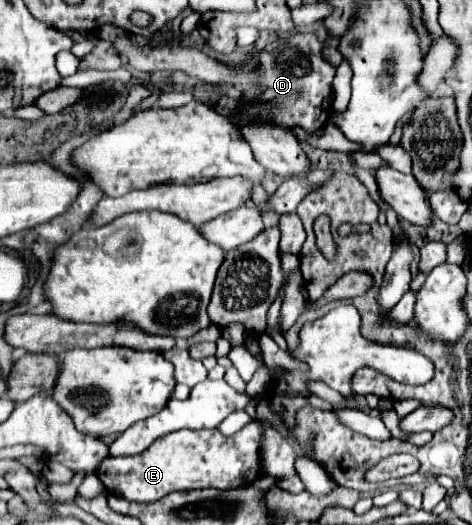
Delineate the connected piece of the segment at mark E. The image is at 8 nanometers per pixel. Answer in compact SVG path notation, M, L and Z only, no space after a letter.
M258 421L248 423L242 431L238 431L232 437L224 437L218 429L172 431L170 435L158 437L146 451L138 455L106 457L96 469L96 475L110 493L130 501L144 501L144 503L158 501L172 491L192 491L192 489L204 489L204 487L214 487L214 489L246 487L258 477L258 471L260 471L260 455L258 455L260 437L262 437L262 425Z

